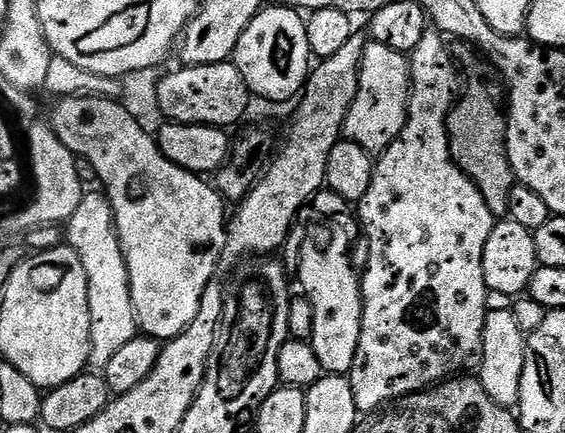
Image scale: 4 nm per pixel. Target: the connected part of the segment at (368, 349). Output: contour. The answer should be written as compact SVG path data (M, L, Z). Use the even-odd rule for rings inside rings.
M428 28L424 32L424 40L420 40L420 44L416 44L416 48L408 56L410 99L406 105L406 123L396 141L377 155L372 172L372 184L368 184L368 192L364 192L361 202L356 206L358 218L362 221L362 230L366 233L366 271L363 269L360 274L362 283L360 344L356 348L356 360L352 364L348 377L352 396L356 396L356 408L359 415L362 416L373 415L375 412L381 411L387 404L393 404L399 398L414 394L417 390L425 390L451 376L477 371L478 366L482 363L482 337L484 336L484 320L488 309L488 303L486 303L488 291L484 280L482 261L484 260L484 244L488 244L488 236L492 236L492 228L496 219L494 213L488 208L488 204L484 204L484 196L480 196L476 184L472 184L472 180L468 180L466 173L452 160L446 121L460 90L460 85L458 86L459 67L456 65L451 47L448 42L446 46L445 41L447 42L447 39L439 31Z

